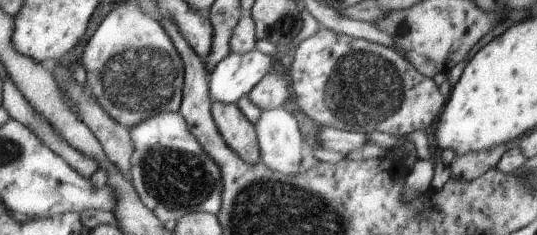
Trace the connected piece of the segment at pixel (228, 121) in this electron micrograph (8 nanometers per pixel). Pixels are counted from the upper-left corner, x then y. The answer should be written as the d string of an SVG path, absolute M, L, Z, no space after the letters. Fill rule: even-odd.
M213 101L212 116L225 143L248 164L260 161L256 127L247 120L237 104Z

